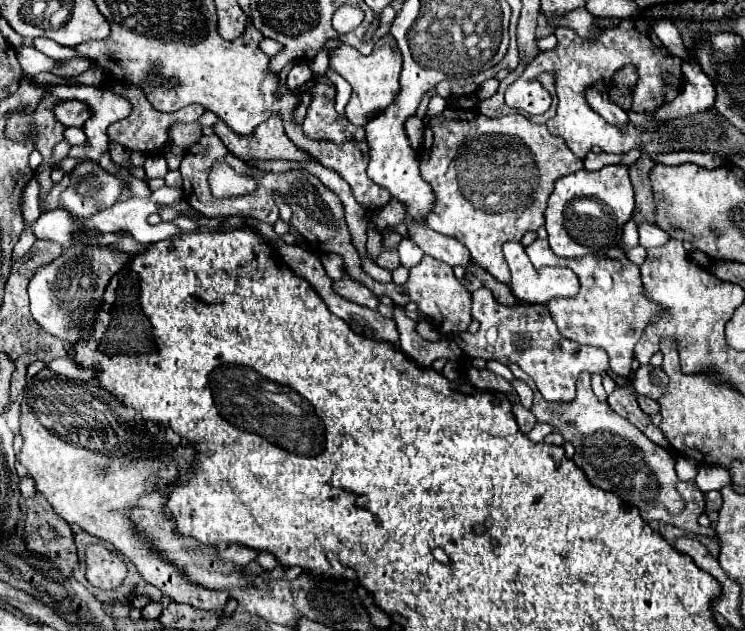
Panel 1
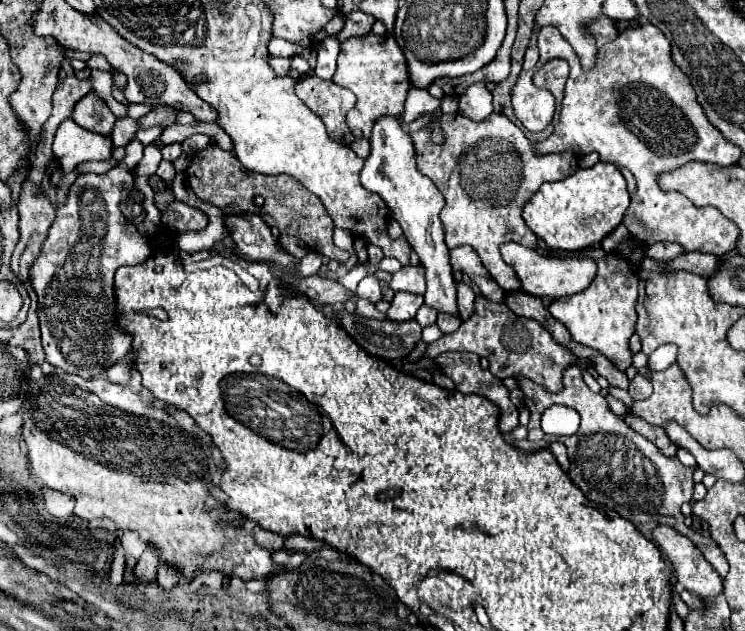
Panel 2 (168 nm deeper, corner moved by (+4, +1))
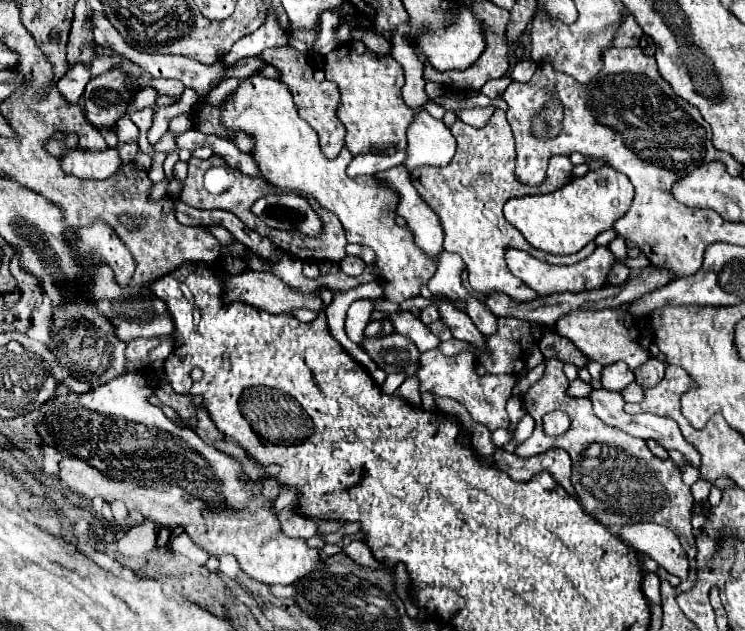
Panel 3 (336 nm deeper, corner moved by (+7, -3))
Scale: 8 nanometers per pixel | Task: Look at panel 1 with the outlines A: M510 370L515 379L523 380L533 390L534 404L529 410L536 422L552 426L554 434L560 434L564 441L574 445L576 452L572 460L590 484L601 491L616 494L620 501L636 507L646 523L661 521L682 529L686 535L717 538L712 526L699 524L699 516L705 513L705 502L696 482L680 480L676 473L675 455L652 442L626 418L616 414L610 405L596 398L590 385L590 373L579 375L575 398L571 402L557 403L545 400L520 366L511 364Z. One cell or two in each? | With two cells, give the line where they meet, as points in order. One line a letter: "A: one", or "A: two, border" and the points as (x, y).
A: one

